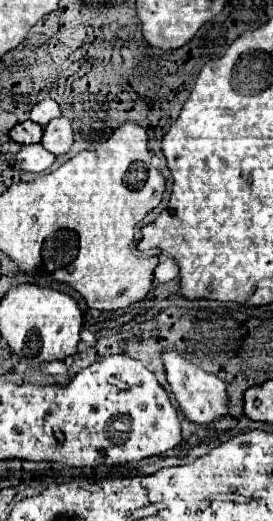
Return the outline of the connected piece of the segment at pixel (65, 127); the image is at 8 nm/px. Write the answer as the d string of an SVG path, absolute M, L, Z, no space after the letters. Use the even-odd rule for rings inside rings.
M57 117L57 119L49 121L49 125L45 125L45 129L43 129L43 145L53 155L67 153L73 145L71 121L67 117Z

